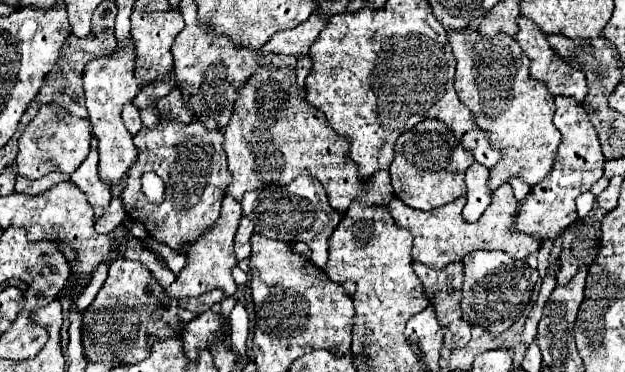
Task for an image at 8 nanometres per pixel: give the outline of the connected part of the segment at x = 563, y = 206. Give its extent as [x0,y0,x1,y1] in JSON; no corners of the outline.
[511,96,605,244]

